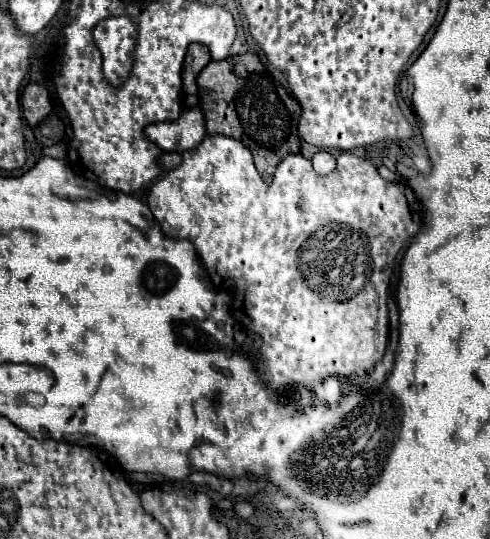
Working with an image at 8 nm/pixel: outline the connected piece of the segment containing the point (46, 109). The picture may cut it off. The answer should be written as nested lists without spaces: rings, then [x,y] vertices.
[[[29,83],[23,91],[23,115],[31,127],[37,127],[49,113],[51,113],[51,101],[49,93],[43,85]]]

